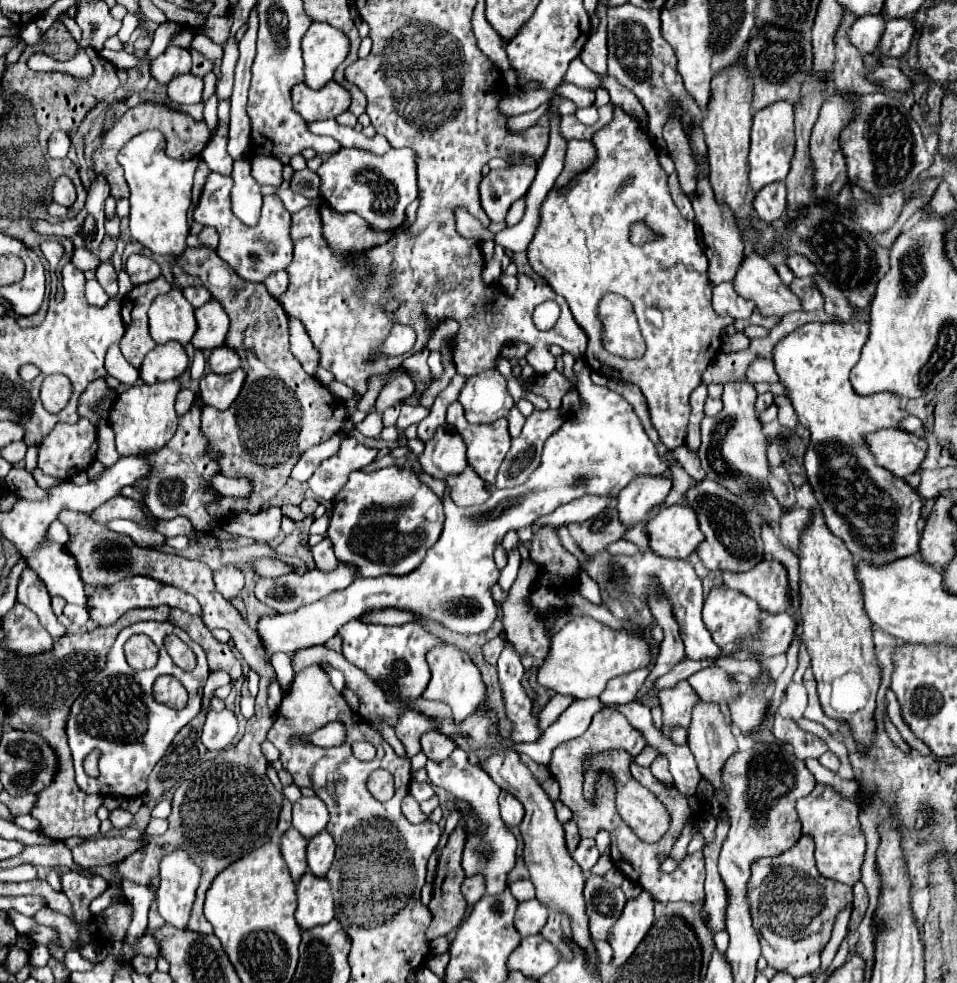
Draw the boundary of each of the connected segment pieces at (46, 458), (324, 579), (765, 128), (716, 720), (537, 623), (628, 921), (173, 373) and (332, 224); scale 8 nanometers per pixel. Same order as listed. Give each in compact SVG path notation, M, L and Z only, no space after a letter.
M82 418L78 424L58 422L54 430L38 446L38 468L48 476L66 480L72 474L86 470L90 462L94 460L94 456L96 456L96 432L94 432L94 426L86 418Z
M338 560L338 566L330 572L324 572L320 568L314 568L314 570L308 570L304 576L298 576L296 572L288 574L288 576L282 576L282 578L276 578L276 580L266 580L266 578L260 578L256 582L256 598L260 602L264 602L266 606L274 608L276 612L280 614L288 614L288 612L294 612L298 610L300 606L306 606L306 604L312 604L336 590L344 590L346 586L350 586L354 580L356 580L356 566L348 564L348 562L342 562Z
M788 100L774 102L772 106L766 106L764 110L758 110L754 114L752 124L752 146L750 146L750 184L754 192L764 188L766 184L772 184L776 180L784 180L790 172L790 160L794 154L794 116L792 116L792 104Z
M700 702L694 712L692 712L692 724L688 728L688 746L696 758L698 770L702 772L704 778L708 778L714 788L720 788L720 770L724 766L724 762L738 750L736 746L736 736L732 734L720 706L716 704L708 704L708 702Z
M524 560L520 564L516 582L512 584L512 588L508 592L508 600L502 604L502 622L504 622L506 638L508 638L508 642L512 642L512 646L516 648L516 652L520 656L532 656L534 662L536 662L536 666L538 666L548 656L550 640L546 638L546 628L544 628L542 616L528 604L528 596L532 592L532 586L534 586L536 578L538 578L538 566L532 560Z
M642 890L636 898L630 898L622 910L622 916L618 918L616 926L612 928L610 946L614 950L614 966L624 964L636 946L642 942L646 932L652 926L654 920L654 896L646 890Z
M168 342L148 352L148 356L140 366L140 378L146 384L176 380L188 370L188 366L190 366L190 360L188 360L188 354L184 352L184 346L178 342Z
M326 202L320 204L320 212L324 222L324 238L340 254L354 254L358 250L384 244L390 238L390 234L374 230L364 218L354 212L340 214Z

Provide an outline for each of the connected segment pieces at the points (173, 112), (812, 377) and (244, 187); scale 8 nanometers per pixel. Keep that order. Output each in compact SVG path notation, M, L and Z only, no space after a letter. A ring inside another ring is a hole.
M144 100L144 102L128 108L120 118L114 120L112 128L104 134L104 140L102 140L100 148L98 148L96 154L92 156L96 172L104 172L104 174L106 174L106 180L108 180L108 184L110 184L110 194L112 194L114 198L128 198L128 194L130 194L130 192L128 192L126 178L124 178L124 170L122 170L122 166L120 166L118 160L116 160L118 152L122 150L122 146L124 146L132 136L136 136L136 134L140 134L140 132L144 132L144 130L152 130L152 128L154 128L154 130L160 130L160 132L164 134L166 144L168 144L168 146L166 146L166 154L168 154L170 158L178 158L178 160L190 160L190 158L198 156L198 154L204 150L204 146L208 144L210 136L212 136L210 130L208 130L208 126L206 126L206 120L194 120L192 116L188 116L188 114L176 110L176 108L170 108L168 102Z
M810 322L796 328L792 334L784 336L774 348L774 366L780 382L788 388L790 402L798 414L804 428L812 432L804 466L808 472L808 482L816 494L822 508L826 526L830 532L844 540L846 548L856 560L864 560L872 566L886 566L898 558L906 558L918 552L918 520L924 508L924 500L916 494L916 488L896 478L890 470L876 464L866 436L882 428L898 428L908 412L900 406L900 396L894 392L878 392L860 396L850 384L850 368L856 364L860 350L866 342L866 324L862 322Z
M242 158L234 162L232 210L244 224L254 226L258 222L262 208L262 192L260 192L260 184L250 174L250 164L252 164L250 158Z

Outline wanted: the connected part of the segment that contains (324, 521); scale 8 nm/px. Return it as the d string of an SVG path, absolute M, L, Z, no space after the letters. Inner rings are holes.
M326 512L324 516L320 516L320 518L316 518L313 524L311 525L311 535L324 535L326 530L328 530L328 524L330 524L330 518L332 518L332 514L330 512Z

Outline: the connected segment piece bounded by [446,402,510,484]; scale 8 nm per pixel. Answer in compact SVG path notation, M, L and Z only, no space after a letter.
M460 402L448 406L448 424L458 430L468 446L468 464L488 484L496 482L498 468L510 450L508 420L500 418L492 424L470 424Z

